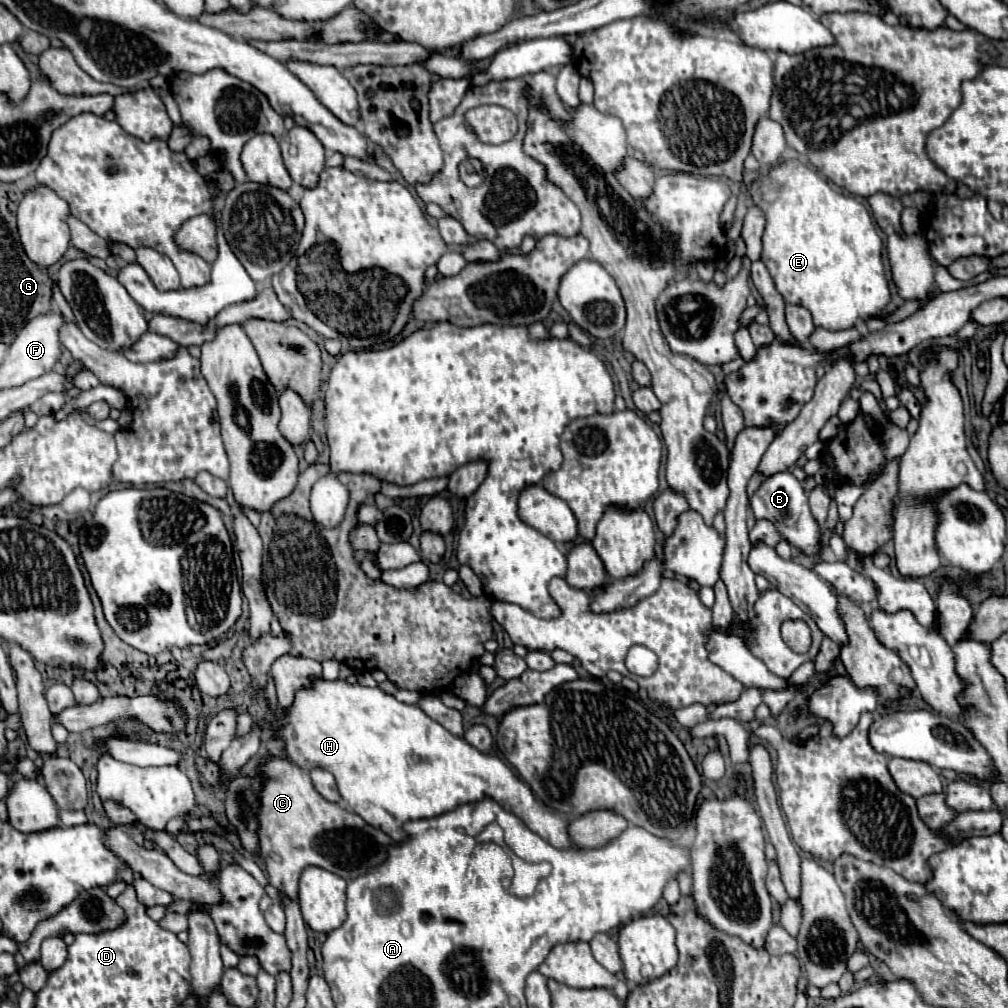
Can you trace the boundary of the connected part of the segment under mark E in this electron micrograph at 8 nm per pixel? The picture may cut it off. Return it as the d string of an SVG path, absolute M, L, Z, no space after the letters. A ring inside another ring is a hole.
M788 158L784 162L780 162L778 166L770 168L766 174L760 174L748 188L748 194L752 198L752 204L758 206L764 214L764 220L766 220L766 228L764 228L764 234L762 234L762 262L766 264L774 284L776 284L776 290L782 294L784 302L786 304L800 304L804 308L810 310L812 318L814 318L814 324L816 326L822 326L826 330L844 330L844 328L852 328L856 324L860 324L860 320L866 320L870 316L876 316L882 312L882 308L890 302L890 290L888 290L888 282L884 278L884 266L882 266L882 256L880 252L883 249L883 241L874 224L872 224L872 218L868 214L868 210L864 208L864 204L860 204L856 198L852 196L846 196L842 192L836 192L822 176L818 176L818 172L814 168L810 168L810 164L806 164L804 160L800 158Z

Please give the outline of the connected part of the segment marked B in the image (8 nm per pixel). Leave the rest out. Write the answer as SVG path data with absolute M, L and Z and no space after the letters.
M788 470L766 476L764 482L760 484L760 488L752 494L750 508L752 508L754 516L756 516L756 520L760 520L760 518L772 520L776 524L778 532L782 534L782 538L786 538L798 550L802 550L806 554L816 554L820 550L822 532L820 532L820 528L816 526L816 522L814 522L814 518L810 514L808 496L802 490L802 484Z

